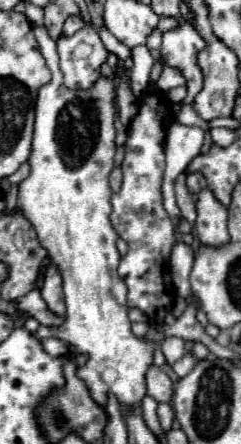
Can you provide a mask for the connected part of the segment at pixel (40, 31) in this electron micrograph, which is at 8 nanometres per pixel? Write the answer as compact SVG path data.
M34 27L34 35L52 71L52 81L38 93L32 155L28 161L30 175L18 185L18 209L36 229L52 263L60 267L66 297L64 325L40 325L36 337L58 337L74 345L76 353L86 353L88 363L78 369L78 377L88 385L92 399L104 407L106 395L114 393L122 411L126 411L132 405L140 405L146 395L144 375L152 365L154 345L132 335L126 285L116 273L120 255L116 249L118 233L110 225L112 189L108 185L116 155L114 77L98 77L86 91L62 89L56 39L48 35L46 27Z

